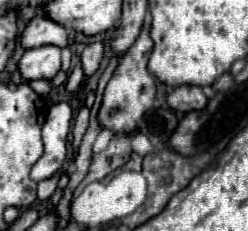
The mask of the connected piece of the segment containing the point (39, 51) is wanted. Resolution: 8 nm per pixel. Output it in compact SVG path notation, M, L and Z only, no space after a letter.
M38 46L26 50L18 62L18 72L24 80L52 80L60 70L60 48Z

